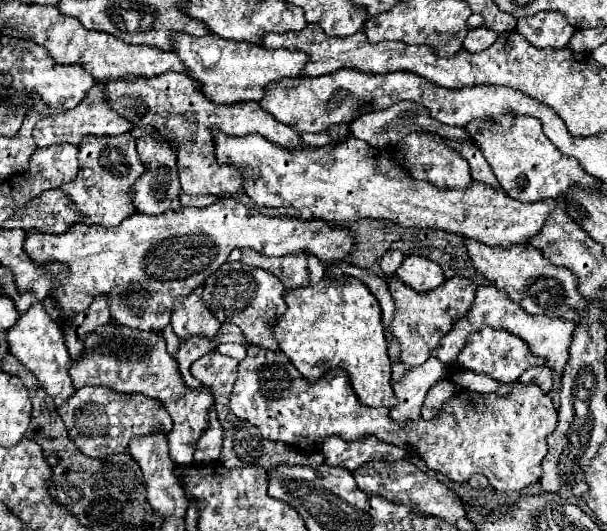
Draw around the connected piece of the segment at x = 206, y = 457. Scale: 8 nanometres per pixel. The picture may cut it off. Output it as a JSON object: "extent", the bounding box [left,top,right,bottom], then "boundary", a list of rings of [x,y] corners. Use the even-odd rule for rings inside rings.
{"extent":[194,408,222,464],"boundary":[[[210,408],[210,428],[202,434],[204,438],[198,442],[196,446],[196,454],[194,454],[194,464],[200,462],[216,462],[220,456],[220,448],[222,448],[222,426],[216,420],[214,408]]]}

